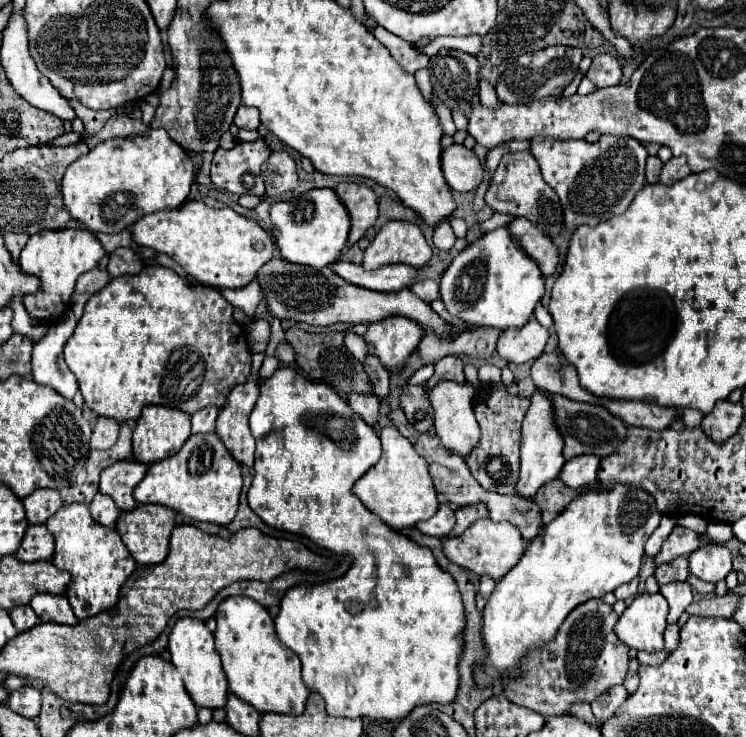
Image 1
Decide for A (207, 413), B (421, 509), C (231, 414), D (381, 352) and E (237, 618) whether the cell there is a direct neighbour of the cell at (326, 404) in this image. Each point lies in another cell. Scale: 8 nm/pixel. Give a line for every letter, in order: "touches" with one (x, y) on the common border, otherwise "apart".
A: apart
B: touches (359, 497)
C: touches (249, 425)
D: apart
E: touches (295, 654)

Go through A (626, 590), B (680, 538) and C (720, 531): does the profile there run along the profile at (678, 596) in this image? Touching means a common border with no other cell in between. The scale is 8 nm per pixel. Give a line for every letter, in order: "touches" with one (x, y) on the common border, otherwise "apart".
A: apart
B: apart
C: apart

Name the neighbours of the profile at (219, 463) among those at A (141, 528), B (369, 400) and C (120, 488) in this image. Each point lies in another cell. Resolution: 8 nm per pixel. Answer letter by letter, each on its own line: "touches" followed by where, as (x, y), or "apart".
A: touches (158, 504)
B: apart
C: touches (137, 484)

